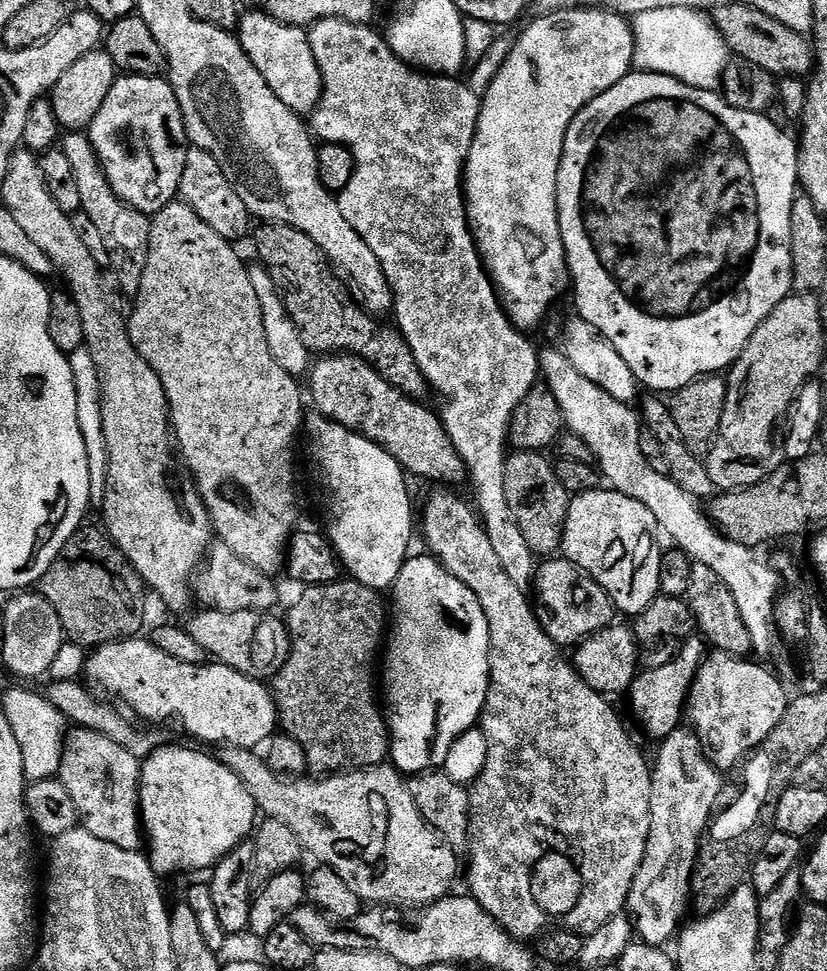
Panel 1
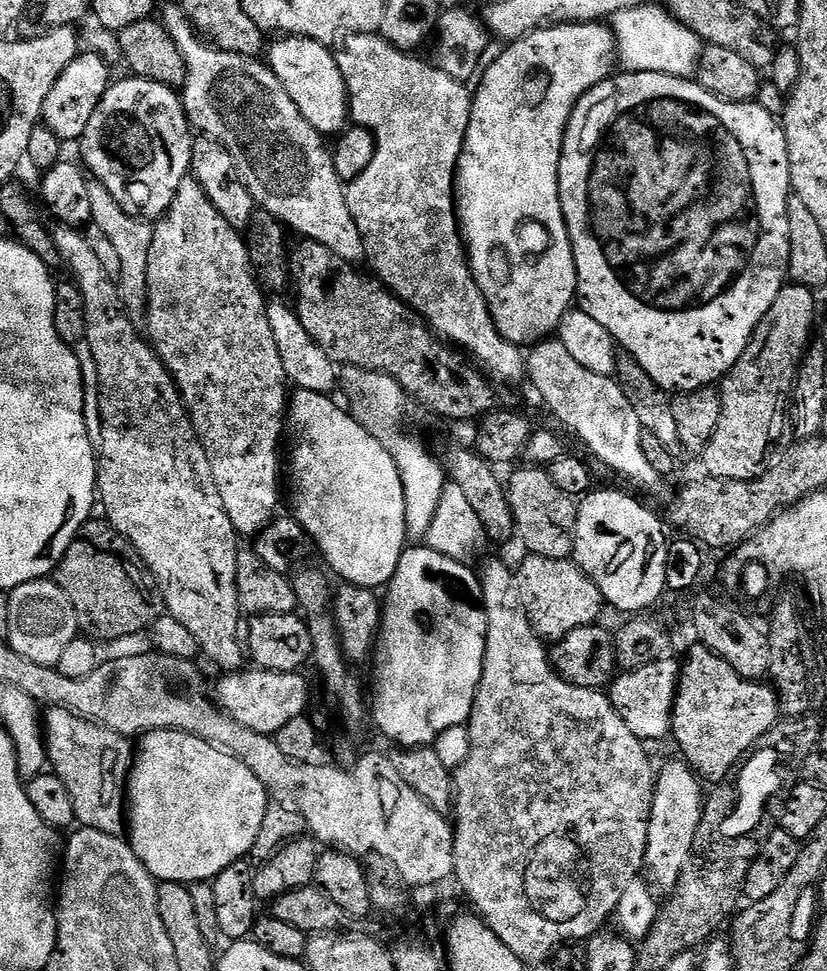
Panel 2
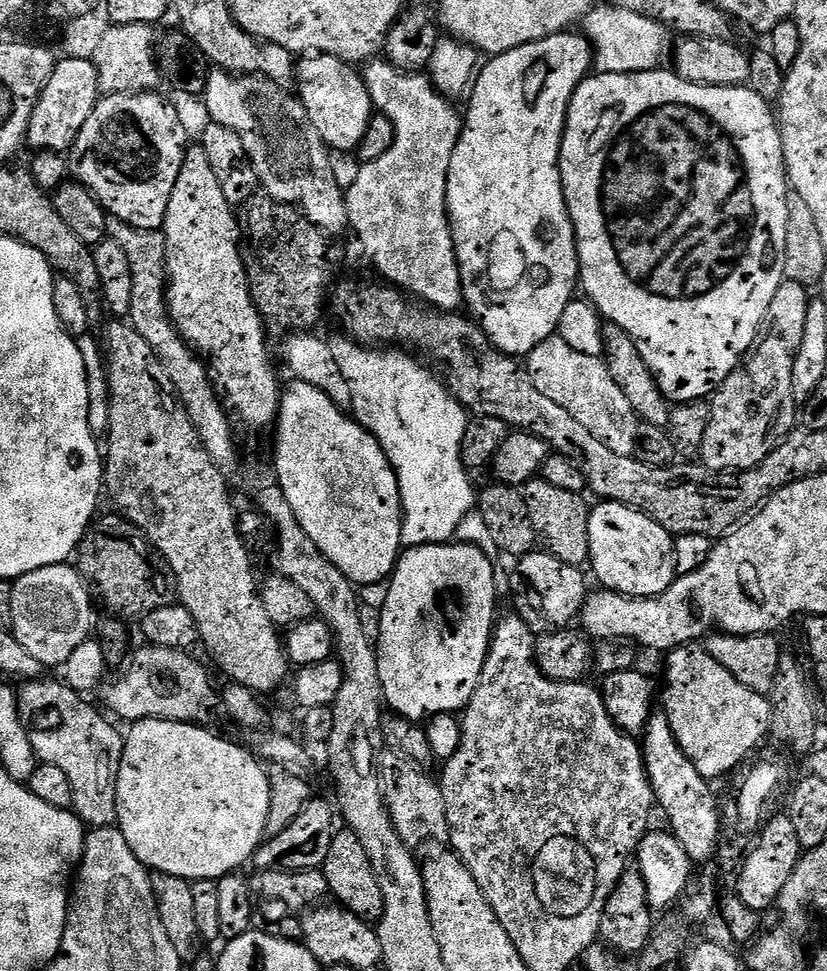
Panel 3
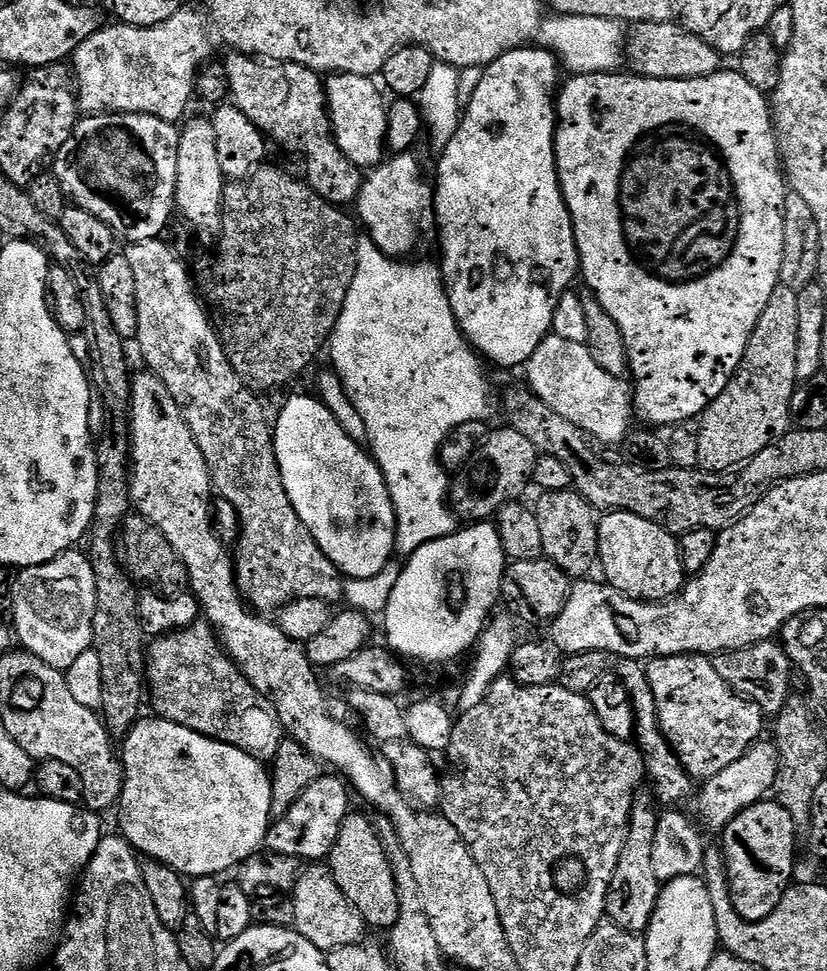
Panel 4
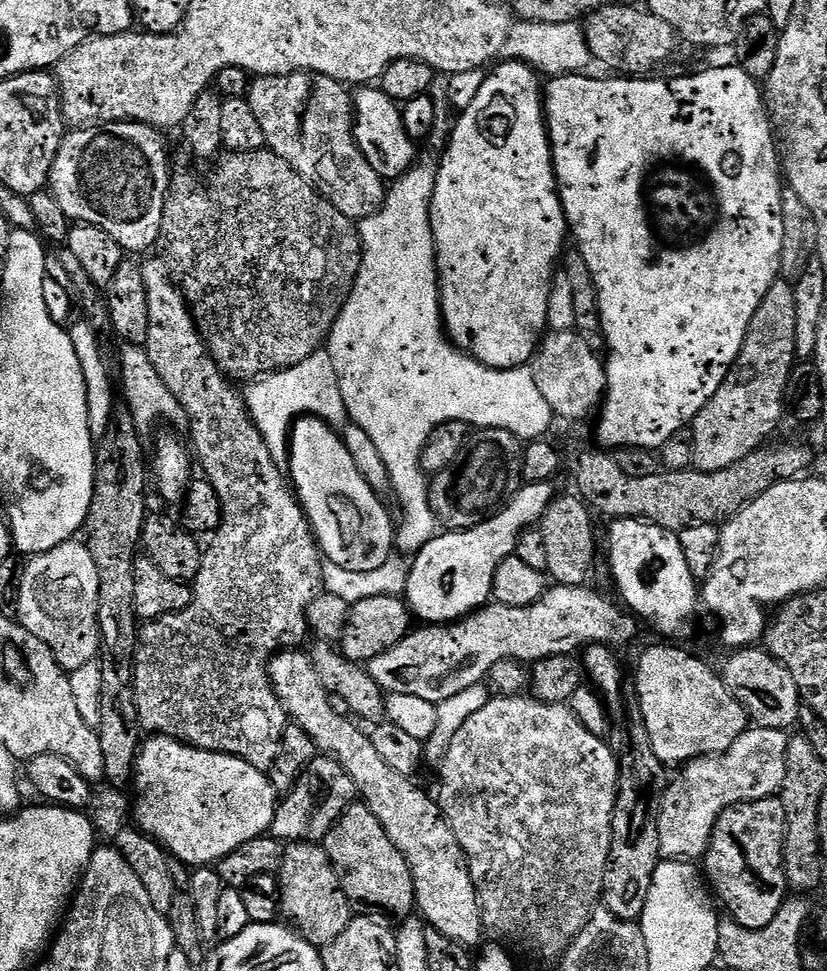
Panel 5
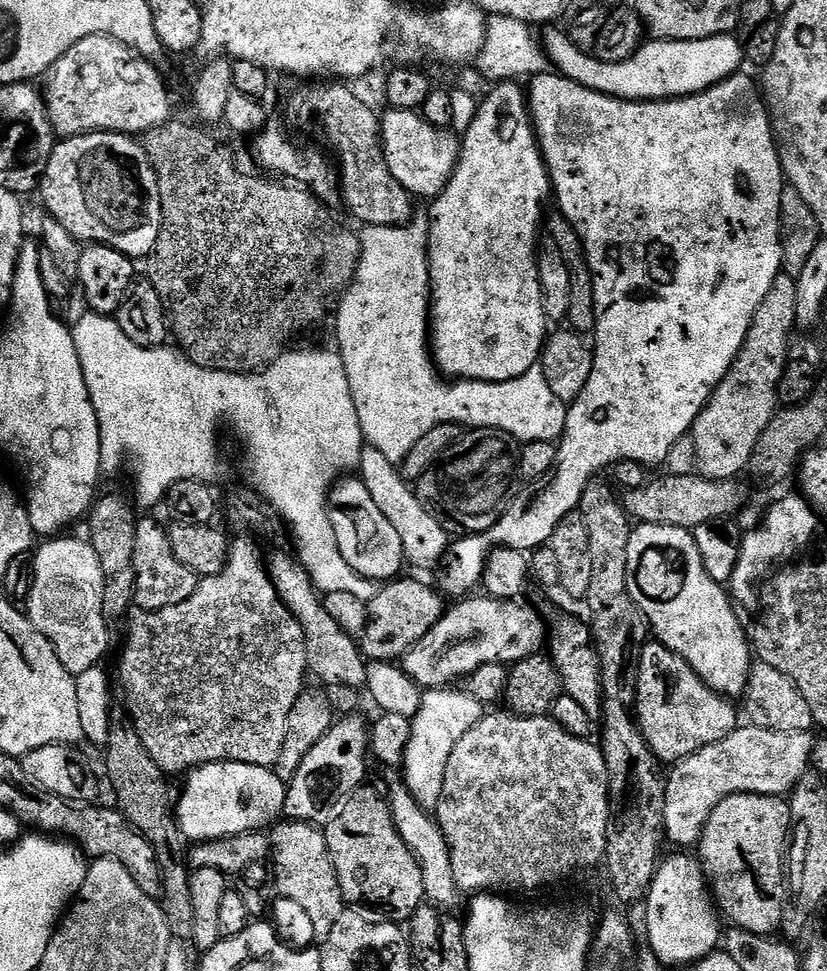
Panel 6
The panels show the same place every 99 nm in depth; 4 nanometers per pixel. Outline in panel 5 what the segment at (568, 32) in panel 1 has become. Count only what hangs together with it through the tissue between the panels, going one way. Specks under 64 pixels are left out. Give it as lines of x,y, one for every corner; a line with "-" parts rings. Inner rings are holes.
504,60
497,63
488,74
489,76
481,82
480,89
473,94
468,109
457,120
454,120
454,127
451,129
446,147
440,156
440,169
434,186
434,198
430,202
430,226
436,243
436,273
440,276
440,314
444,317
448,339
461,352
468,353
478,362
491,368
523,368
536,355
536,349
539,348
540,341
545,335
548,326
546,302
550,302
552,278
558,271
558,261
566,251
564,239
566,241
569,239
570,229
568,219
564,217
564,207
556,186
552,145
548,142
548,126
542,103
541,77
533,72
531,66
520,64
516,60

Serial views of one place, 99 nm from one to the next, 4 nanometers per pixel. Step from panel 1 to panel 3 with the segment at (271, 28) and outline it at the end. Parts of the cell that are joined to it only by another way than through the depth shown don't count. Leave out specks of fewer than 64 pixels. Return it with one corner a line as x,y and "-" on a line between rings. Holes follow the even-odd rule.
309,55
298,64
300,92
298,98
304,104
306,114
318,130
322,142
333,153
355,153
361,147
368,133
368,124
372,121
374,109
364,77
353,65
333,56

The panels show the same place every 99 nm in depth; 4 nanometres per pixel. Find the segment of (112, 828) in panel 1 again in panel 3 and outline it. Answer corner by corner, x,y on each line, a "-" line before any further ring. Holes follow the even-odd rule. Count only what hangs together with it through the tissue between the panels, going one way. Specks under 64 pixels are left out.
29,679
27,682
21,683
24,685
15,693
18,714
26,734
30,738
30,746
36,751
39,763
58,766
58,770
62,770
62,774
66,774
66,778
70,778
72,808
78,813
79,819
83,820
89,829
111,828
116,823
115,786
119,764
122,762
125,737
121,730
119,732
115,728
117,725
107,715
104,717
92,712
91,706
84,701
87,699
81,693
68,688
59,679
44,679

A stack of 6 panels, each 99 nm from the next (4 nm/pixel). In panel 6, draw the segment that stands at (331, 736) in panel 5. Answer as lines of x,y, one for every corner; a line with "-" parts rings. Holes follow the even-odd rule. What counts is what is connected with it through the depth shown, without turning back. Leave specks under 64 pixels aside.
397,782
389,792
386,792
386,799
402,842
406,842
408,849
416,855
416,861
422,870
425,897
441,910
452,910
456,899
461,899
462,893
454,882
454,868
450,862
452,851
448,849
448,839
440,829
435,815
412,797
411,790
403,782

